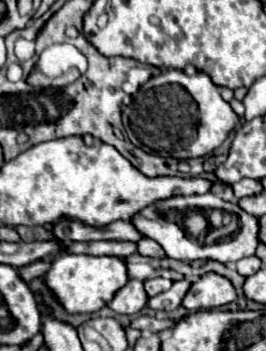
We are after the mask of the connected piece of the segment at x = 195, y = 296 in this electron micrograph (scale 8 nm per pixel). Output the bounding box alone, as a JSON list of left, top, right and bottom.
[182,273,236,311]

